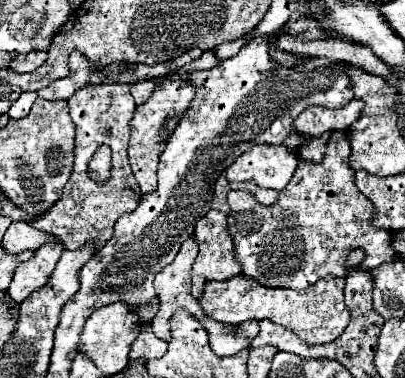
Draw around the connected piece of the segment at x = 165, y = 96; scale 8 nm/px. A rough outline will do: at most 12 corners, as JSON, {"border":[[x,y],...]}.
{"border":[[213,50],[167,76],[131,118],[129,162],[143,194],[177,118],[195,96],[187,72],[217,64]]}

